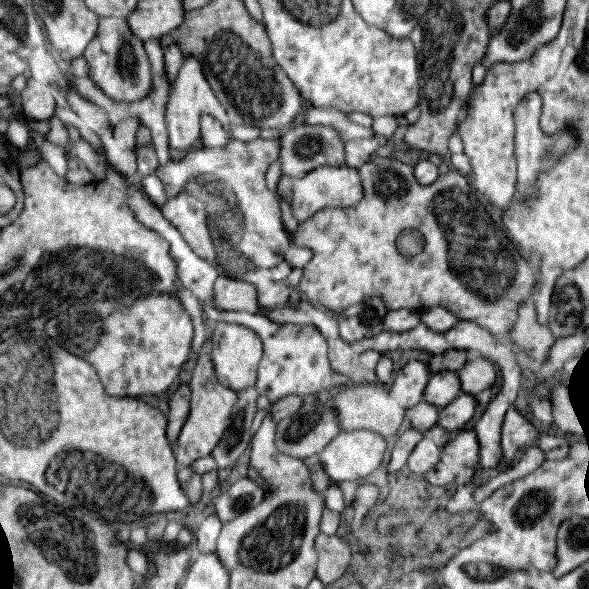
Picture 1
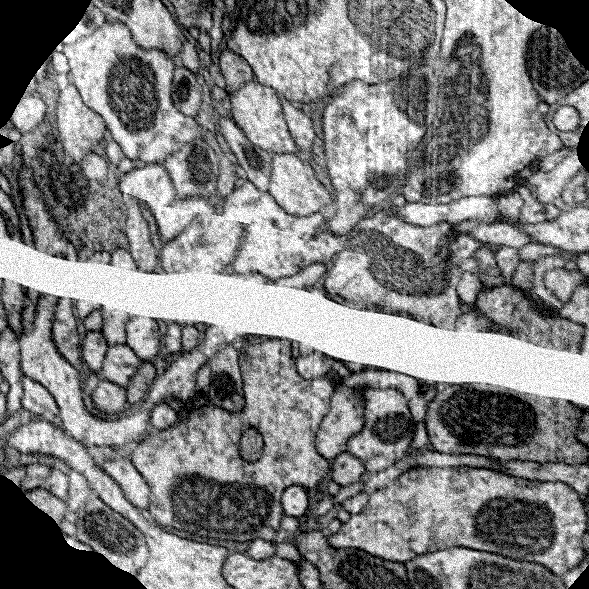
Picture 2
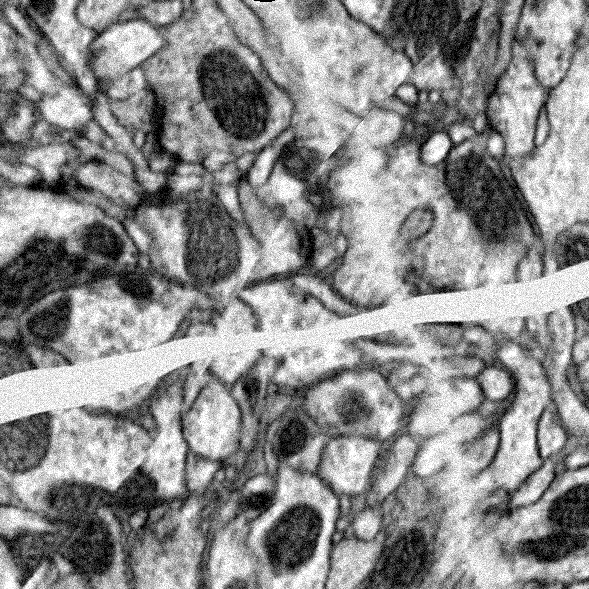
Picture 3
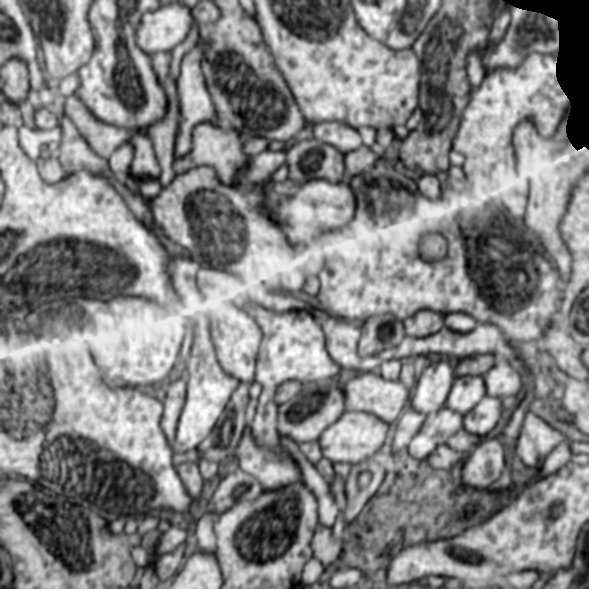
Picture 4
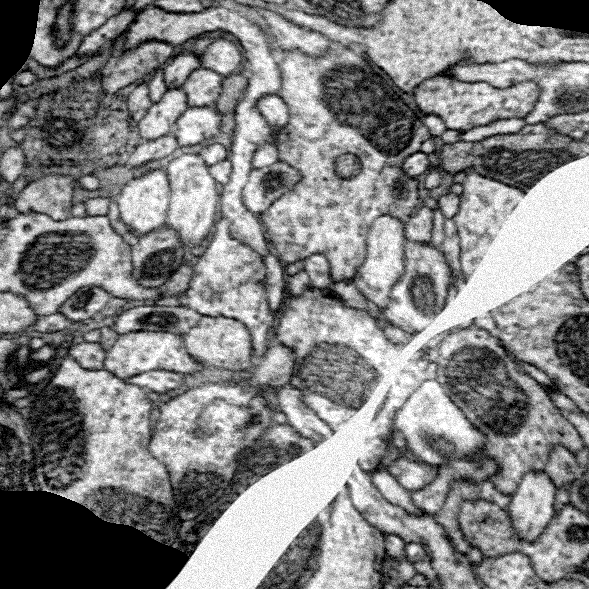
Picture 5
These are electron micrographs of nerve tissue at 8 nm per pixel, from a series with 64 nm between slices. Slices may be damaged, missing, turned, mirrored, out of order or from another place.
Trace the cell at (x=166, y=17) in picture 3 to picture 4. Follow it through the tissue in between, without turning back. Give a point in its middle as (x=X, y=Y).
(x=207, y=12)

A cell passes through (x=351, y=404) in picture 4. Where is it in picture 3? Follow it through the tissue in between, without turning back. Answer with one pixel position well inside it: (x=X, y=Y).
(x=363, y=403)

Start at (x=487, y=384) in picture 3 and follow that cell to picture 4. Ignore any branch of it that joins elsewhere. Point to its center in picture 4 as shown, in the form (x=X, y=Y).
(x=503, y=381)

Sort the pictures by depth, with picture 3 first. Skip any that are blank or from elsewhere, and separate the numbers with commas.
3, 2, 5, 1, 4

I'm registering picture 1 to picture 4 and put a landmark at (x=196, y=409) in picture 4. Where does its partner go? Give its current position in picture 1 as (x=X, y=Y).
(x=198, y=422)

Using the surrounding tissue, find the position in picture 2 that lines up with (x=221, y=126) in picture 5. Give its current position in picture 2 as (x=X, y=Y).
(x=157, y=361)

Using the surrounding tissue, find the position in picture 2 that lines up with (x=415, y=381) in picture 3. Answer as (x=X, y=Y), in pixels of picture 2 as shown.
(x=177, y=343)

